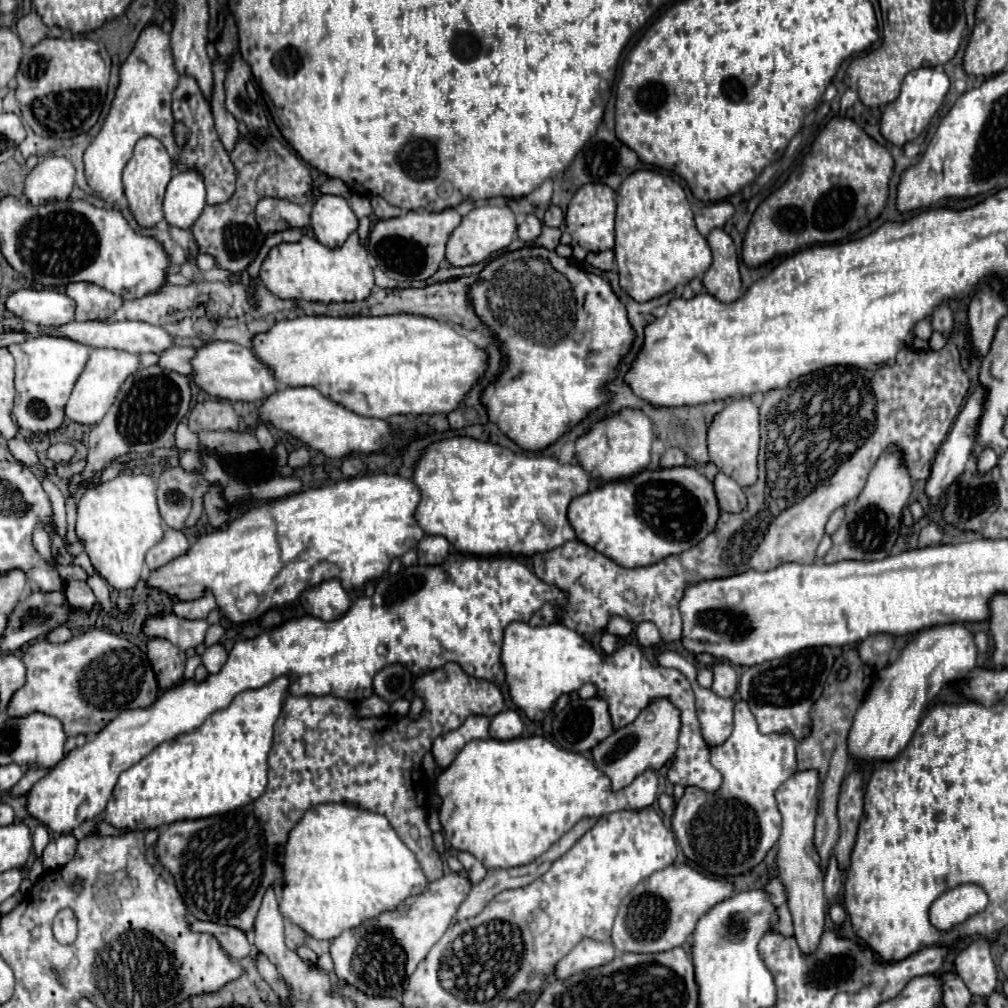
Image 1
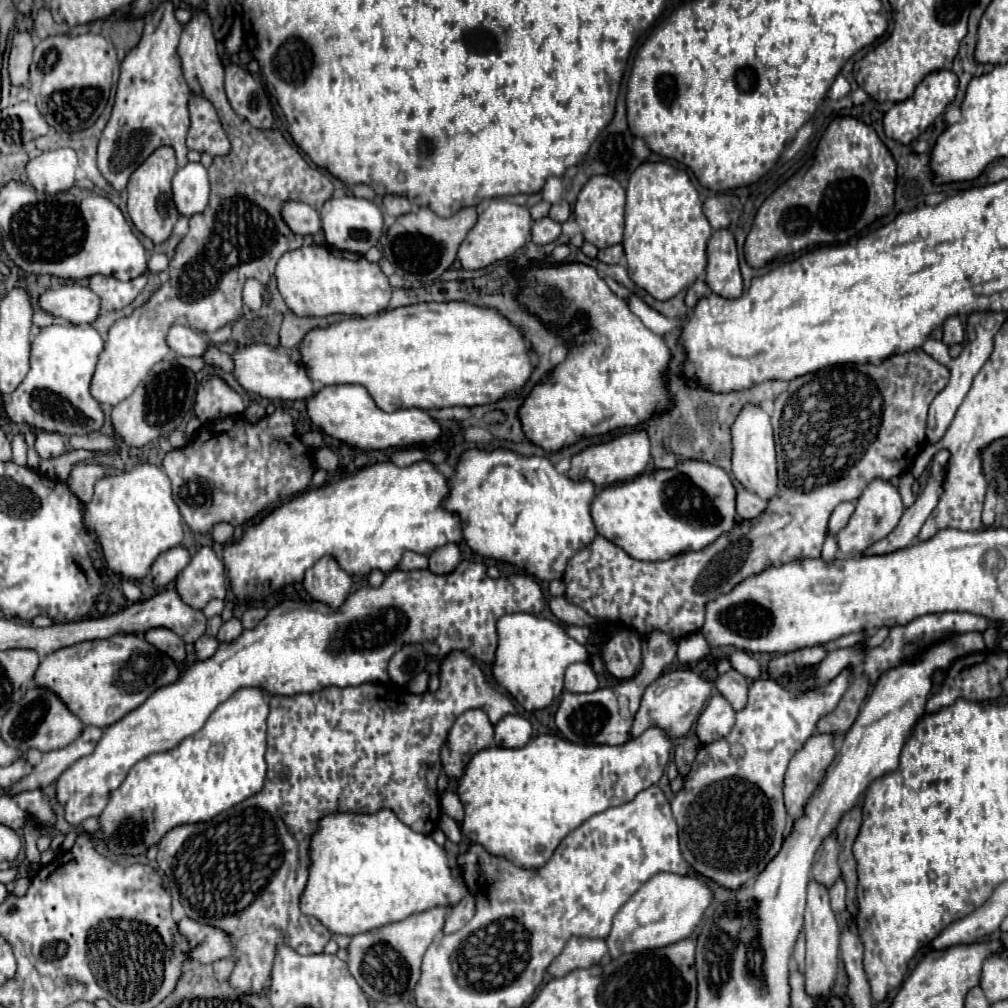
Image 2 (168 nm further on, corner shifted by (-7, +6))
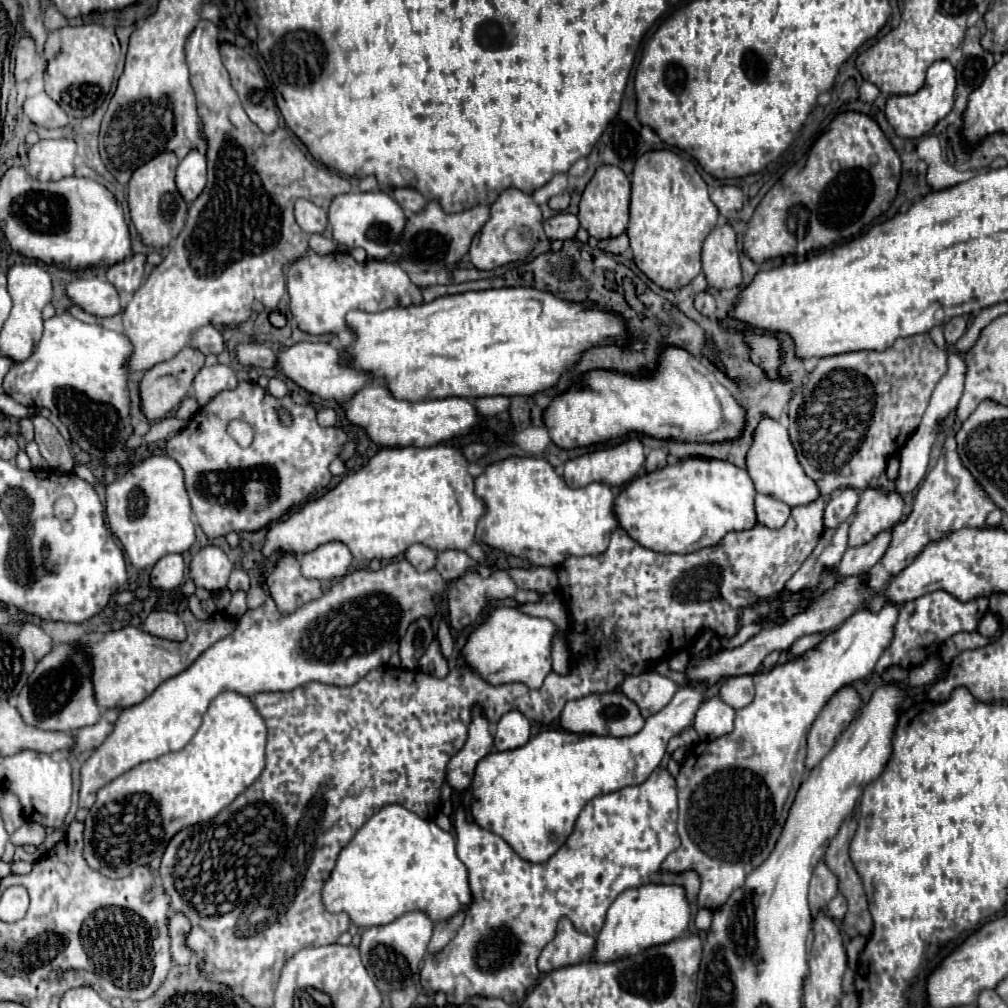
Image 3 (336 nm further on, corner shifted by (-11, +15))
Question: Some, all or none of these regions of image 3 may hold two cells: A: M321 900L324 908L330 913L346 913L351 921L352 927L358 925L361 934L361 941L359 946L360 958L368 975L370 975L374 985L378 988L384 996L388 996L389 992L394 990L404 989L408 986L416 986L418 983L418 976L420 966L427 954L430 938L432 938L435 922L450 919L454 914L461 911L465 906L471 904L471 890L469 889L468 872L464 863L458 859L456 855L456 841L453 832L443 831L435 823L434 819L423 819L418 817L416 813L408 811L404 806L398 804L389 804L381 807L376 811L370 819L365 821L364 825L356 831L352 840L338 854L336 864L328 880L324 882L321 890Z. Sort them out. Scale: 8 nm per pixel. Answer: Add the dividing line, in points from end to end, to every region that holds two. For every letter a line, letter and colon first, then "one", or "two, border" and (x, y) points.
A: two, border (434, 922), (424, 910), (417, 909), (401, 914), (385, 924), (367, 926), (360, 929)

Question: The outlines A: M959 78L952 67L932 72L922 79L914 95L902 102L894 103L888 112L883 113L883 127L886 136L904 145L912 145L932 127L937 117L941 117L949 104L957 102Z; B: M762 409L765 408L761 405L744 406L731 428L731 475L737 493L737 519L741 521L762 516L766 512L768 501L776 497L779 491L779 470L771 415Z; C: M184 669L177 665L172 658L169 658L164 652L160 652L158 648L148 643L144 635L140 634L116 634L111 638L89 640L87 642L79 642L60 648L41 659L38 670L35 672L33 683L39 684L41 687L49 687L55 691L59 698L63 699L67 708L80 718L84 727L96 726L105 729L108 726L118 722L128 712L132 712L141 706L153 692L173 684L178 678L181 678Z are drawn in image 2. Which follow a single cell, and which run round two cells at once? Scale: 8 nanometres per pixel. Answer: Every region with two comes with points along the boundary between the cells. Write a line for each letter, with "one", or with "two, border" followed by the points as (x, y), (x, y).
A: one
B: two, border (733, 479), (735, 478), (746, 489), (767, 501)
C: one

